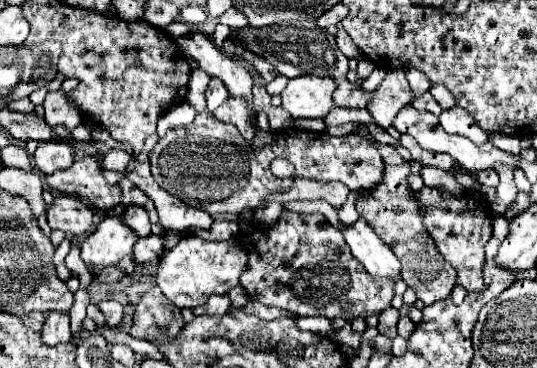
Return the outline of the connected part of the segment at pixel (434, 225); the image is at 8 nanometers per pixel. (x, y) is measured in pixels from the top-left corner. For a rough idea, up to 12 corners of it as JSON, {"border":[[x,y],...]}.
{"border":[[479,191],[425,207],[425,227],[457,271],[457,285],[481,291],[483,247],[493,233]]}

